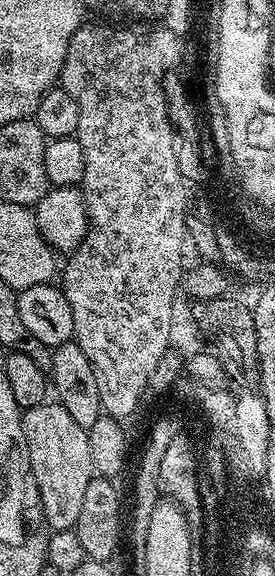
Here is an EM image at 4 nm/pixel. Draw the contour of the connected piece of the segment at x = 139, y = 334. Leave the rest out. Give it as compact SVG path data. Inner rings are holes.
M82 24L69 39L69 51L65 55L61 74L61 88L69 91L69 95L77 99L77 107L81 107L77 136L85 151L85 175L81 188L87 204L87 234L74 253L66 258L65 268L61 273L61 288L65 299L69 299L69 311L73 311L73 340L81 347L81 351L85 351L89 363L93 363L93 375L97 375L97 391L101 391L103 413L116 419L125 419L131 414L132 405L135 405L136 398L143 391L143 383L148 381L148 374L153 373L152 366L162 353L163 344L167 340L173 283L167 278L165 261L173 263L179 257L183 226L183 197L175 169L176 155L172 153L171 133L166 114L163 113L163 95L159 87L159 65L171 65L171 61L175 61L175 37L171 37L171 33L115 33L112 29L88 28Z

